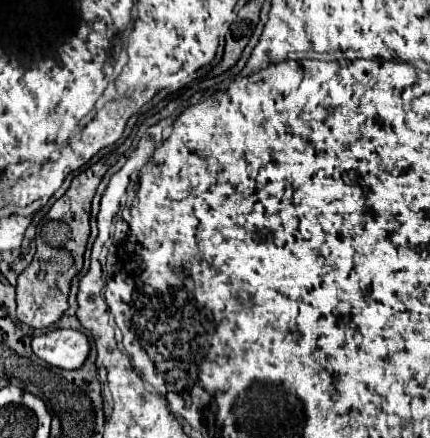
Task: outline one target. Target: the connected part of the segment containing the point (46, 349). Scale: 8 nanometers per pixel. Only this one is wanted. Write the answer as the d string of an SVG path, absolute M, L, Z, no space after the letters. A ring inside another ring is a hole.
M53 329L33 337L33 353L54 367L71 369L83 365L89 355L89 341L75 329ZM71 357L71 359L69 359Z

